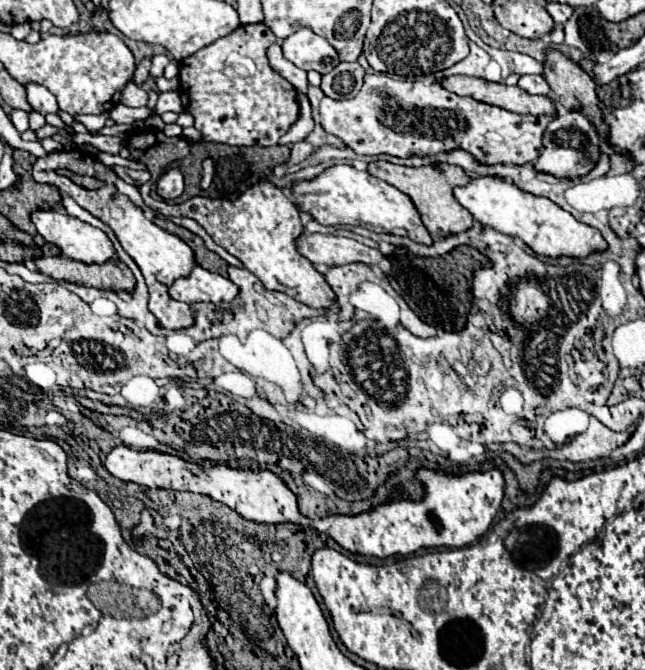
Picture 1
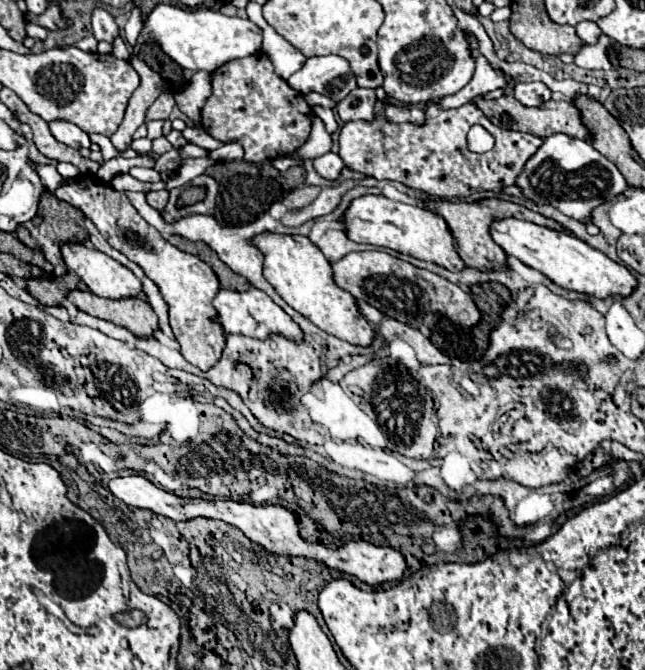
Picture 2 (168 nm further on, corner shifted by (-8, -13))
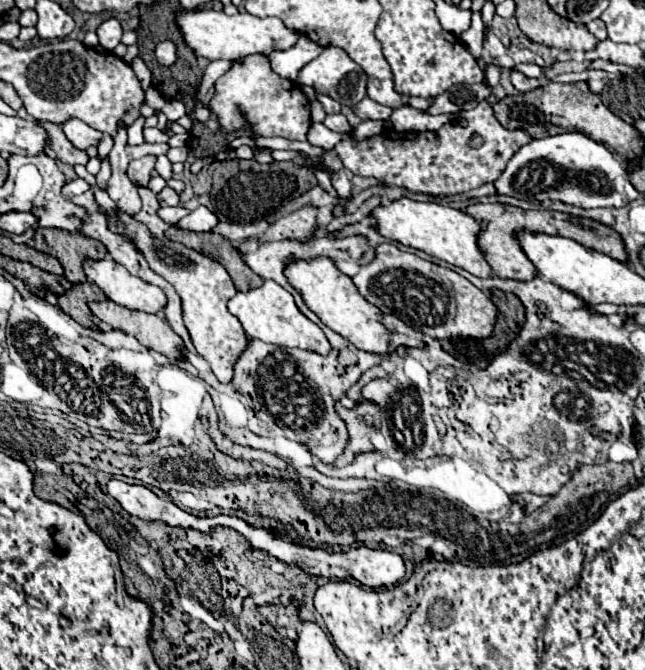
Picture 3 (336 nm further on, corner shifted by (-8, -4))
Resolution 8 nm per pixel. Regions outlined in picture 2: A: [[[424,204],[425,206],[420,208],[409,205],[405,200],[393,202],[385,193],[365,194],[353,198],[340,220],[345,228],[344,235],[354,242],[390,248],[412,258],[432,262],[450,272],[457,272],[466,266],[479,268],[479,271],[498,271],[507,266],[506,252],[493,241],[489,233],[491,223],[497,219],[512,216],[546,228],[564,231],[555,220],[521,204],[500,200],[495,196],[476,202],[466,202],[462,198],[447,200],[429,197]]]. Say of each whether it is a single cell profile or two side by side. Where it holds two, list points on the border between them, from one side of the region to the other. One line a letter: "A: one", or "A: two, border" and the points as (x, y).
A: two, border (423, 207), (440, 215), (445, 221), (452, 236), (454, 250), (466, 265)

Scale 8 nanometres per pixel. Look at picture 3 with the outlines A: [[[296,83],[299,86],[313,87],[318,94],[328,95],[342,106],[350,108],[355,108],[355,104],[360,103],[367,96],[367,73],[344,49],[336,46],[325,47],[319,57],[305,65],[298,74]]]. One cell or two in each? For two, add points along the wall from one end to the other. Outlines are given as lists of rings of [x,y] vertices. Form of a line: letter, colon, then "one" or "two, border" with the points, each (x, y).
A: one

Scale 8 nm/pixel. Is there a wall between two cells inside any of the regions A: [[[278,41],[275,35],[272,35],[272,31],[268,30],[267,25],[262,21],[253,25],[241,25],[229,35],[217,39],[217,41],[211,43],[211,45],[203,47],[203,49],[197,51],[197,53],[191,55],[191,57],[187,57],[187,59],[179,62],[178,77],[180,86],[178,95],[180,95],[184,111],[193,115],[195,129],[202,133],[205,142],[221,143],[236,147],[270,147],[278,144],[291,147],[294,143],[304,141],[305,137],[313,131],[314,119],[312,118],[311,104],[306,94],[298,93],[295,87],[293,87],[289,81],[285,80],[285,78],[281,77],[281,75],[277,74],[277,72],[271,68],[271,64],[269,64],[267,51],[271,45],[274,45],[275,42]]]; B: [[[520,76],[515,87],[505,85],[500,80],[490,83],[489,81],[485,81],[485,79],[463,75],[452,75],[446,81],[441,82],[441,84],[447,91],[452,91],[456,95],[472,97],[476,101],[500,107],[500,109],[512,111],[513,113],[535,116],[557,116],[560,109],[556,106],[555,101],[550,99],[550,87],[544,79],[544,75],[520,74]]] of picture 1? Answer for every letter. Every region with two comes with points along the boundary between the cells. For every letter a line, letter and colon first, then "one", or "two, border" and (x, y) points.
A: two, border (298, 93), (298, 117), (278, 139), (278, 143)
B: two, border (515, 86), (531, 94), (548, 95)

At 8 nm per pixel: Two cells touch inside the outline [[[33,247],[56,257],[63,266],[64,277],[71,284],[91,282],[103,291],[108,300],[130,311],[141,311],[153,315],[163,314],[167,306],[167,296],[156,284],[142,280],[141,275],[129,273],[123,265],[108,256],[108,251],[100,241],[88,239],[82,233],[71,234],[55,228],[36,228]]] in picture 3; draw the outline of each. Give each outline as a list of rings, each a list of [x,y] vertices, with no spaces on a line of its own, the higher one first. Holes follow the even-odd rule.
[[[36,228],[33,247],[56,257],[63,266],[64,277],[71,284],[88,282],[83,270],[85,259],[102,260],[108,251],[100,241],[88,239],[82,233],[71,234],[55,228]]]
[[[110,256],[102,260],[85,259],[83,270],[88,282],[95,283],[103,291],[108,300],[117,303],[130,311],[141,311],[153,315],[163,314],[167,306],[167,296],[156,284],[150,284],[142,280],[141,275],[129,273],[123,265],[115,262]]]

